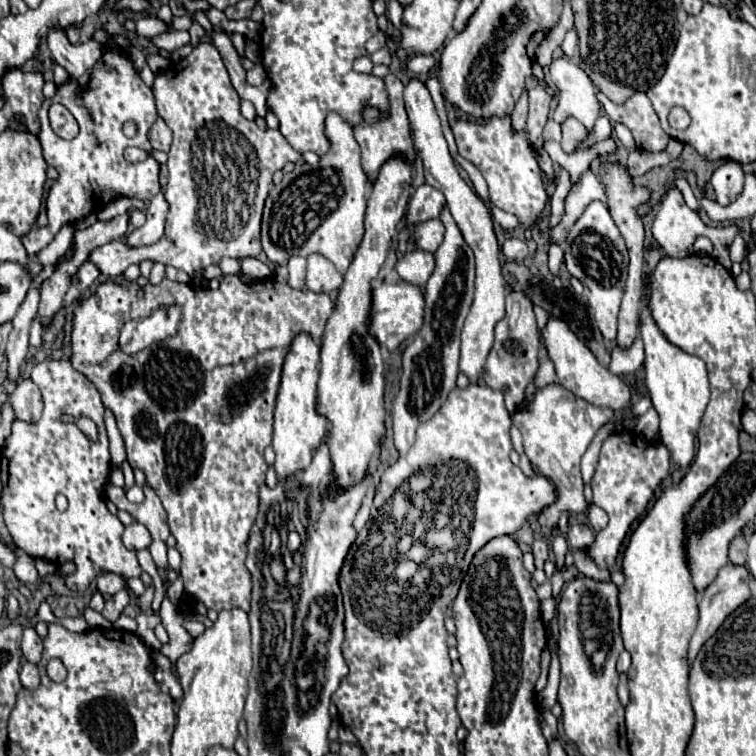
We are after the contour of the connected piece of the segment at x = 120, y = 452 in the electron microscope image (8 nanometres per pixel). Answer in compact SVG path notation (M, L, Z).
M105 411L105 425L107 425L109 443L111 443L111 461L113 461L115 467L121 467L123 461L127 459L127 453L125 453L125 445L123 445L123 439L119 435L119 429L115 425L115 419L113 419L111 411Z

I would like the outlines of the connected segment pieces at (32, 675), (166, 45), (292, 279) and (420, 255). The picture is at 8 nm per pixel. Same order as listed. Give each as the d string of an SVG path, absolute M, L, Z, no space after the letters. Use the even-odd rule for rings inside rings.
M25 663L25 665L23 665L21 683L23 683L23 687L27 687L27 689L35 689L35 687L39 685L39 671L37 671L37 665L31 665L31 663Z
M179 31L179 33L163 33L163 35L159 35L159 37L155 37L155 39L151 39L159 49L165 49L165 51L175 51L175 49L179 49L179 47L183 47L183 45L187 45L189 43L189 33L187 31Z
M303 257L289 259L289 285L293 289L301 289L305 285L305 259Z
M423 249L407 251L403 255L403 259L395 265L395 269L401 279L423 287L423 285L427 285L427 279L435 271L435 255L423 253Z

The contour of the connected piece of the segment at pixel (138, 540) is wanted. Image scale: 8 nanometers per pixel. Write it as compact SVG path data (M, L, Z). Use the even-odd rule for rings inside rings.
M133 521L131 525L125 527L123 545L125 545L127 549L139 551L139 549L143 549L143 547L149 547L149 543L151 543L151 535L149 535L149 531L147 531L145 525Z

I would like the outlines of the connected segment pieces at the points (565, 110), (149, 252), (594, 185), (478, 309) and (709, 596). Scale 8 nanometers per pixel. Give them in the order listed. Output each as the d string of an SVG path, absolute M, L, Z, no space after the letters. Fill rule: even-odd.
M561 57L551 63L551 79L559 91L553 121L563 123L573 117L581 121L589 133L593 133L593 123L601 115L601 105L595 95L595 85L587 73L575 67L569 59Z
M199 41L189 57L157 75L155 83L157 113L173 131L167 163L169 181L165 187L169 203L165 235L145 247L111 241L97 247L89 261L113 279L131 263L145 259L173 265L193 277L195 271L217 265L223 257L257 257L261 253L261 213L271 187L271 175L283 169L287 161L299 161L301 153L277 129L261 131L255 121L247 121L241 115L239 95L229 81L219 51L211 43Z
M585 171L583 177L579 179L579 183L575 183L565 199L565 215L561 219L561 223L549 231L549 237L555 243L563 243L567 231L573 227L573 223L581 217L581 213L585 211L585 207L592 201L603 201L607 203L607 195L603 191L601 181L591 173Z
M417 77L409 79L405 85L405 109L411 121L411 129L415 133L415 149L419 151L423 165L425 165L425 181L439 189L447 199L447 209L451 211L457 227L461 229L461 235L465 243L475 253L477 263L477 279L475 279L475 299L471 305L471 311L465 319L465 327L461 331L461 359L459 359L459 371L465 373L471 383L477 381L477 377L483 371L483 363L487 359L487 353L493 345L493 329L497 321L503 319L505 313L505 279L501 275L501 263L499 263L499 243L493 229L493 217L485 201L467 185L467 181L459 175L453 157L447 149L447 141L441 133L441 121L437 117L433 99L429 95L429 89L423 81Z
M727 563L723 569L719 569L715 581L701 593L699 599L699 625L691 637L691 645L689 645L689 661L693 663L695 655L699 653L701 645L721 627L721 623L725 621L725 617L735 611L739 605L743 605L743 601L747 601L751 597L749 593L749 571L743 565L731 565Z

